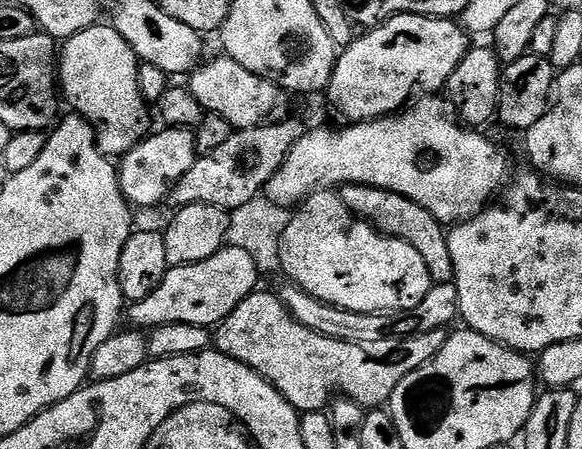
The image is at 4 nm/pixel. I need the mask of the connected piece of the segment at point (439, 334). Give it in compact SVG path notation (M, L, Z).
M258 290L243 298L243 302L216 325L215 348L271 382L298 413L328 409L338 394L359 402L366 410L377 410L388 405L395 386L399 386L411 370L419 370L419 366L439 354L449 335L446 329L439 328L427 330L427 334L401 336L398 340L384 340L372 346L339 342L315 330L307 330L307 326L287 310L280 295L273 293L272 296Z

